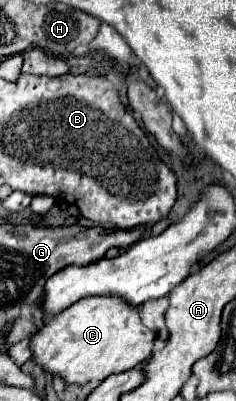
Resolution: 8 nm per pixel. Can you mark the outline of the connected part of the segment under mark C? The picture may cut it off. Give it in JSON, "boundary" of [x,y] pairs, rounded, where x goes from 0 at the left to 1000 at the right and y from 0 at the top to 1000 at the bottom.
{"boundary":[[[411,738],[411,743],[352,743],[343,753],[318,753],[292,763],[292,773],[250,778],[208,803],[165,818],[131,843],[131,873],[140,898],[174,913],[191,913],[216,933],[258,933],[284,958],[369,958],[386,948],[436,953],[470,933],[538,928],[572,913],[589,913],[606,898],[640,888],[657,828],[623,813],[606,813],[589,793],[589,763],[547,758],[513,738]]]}

